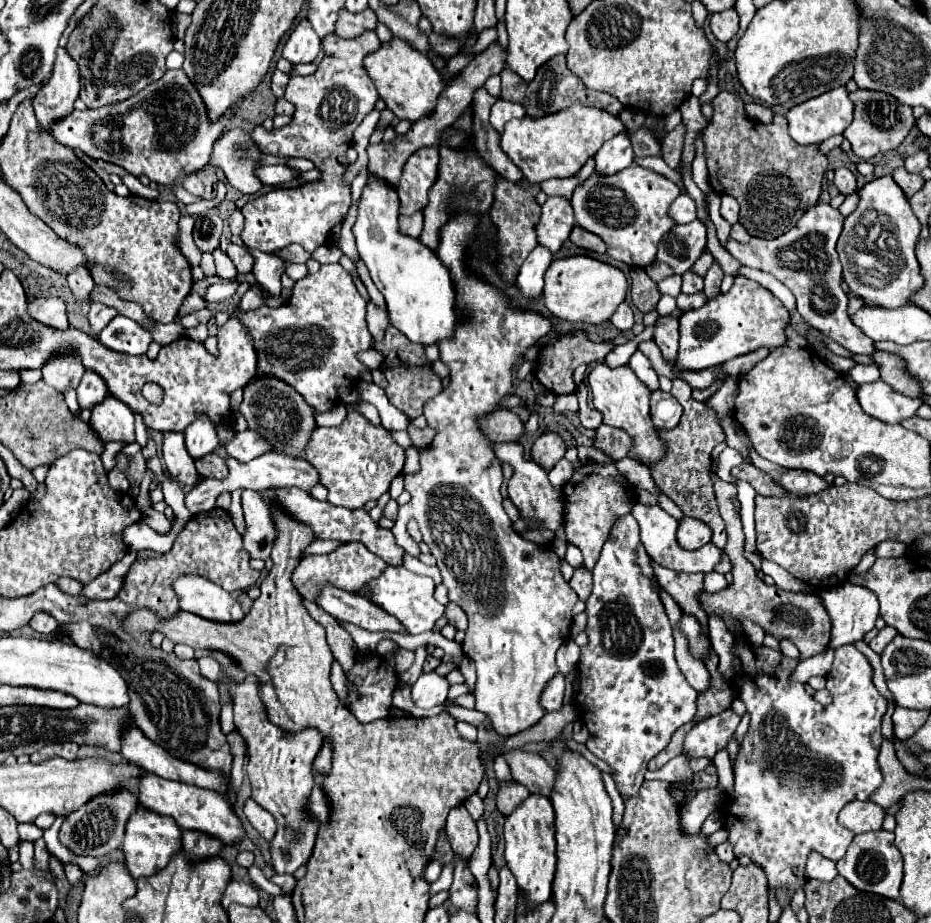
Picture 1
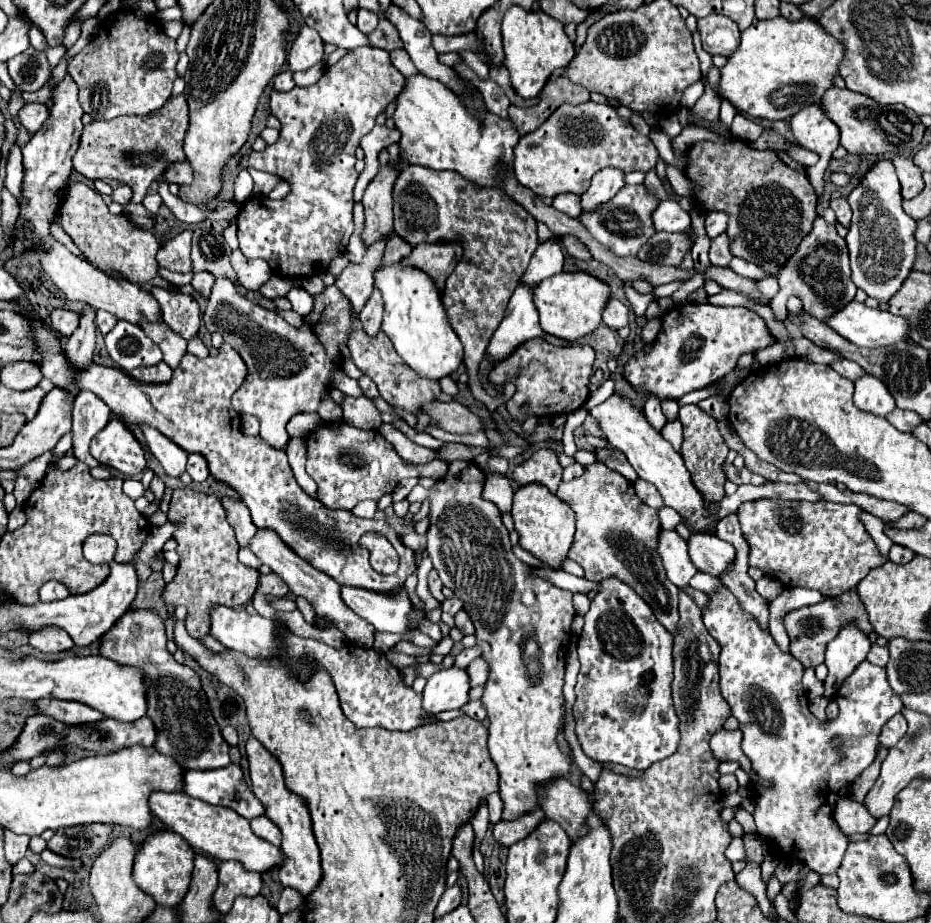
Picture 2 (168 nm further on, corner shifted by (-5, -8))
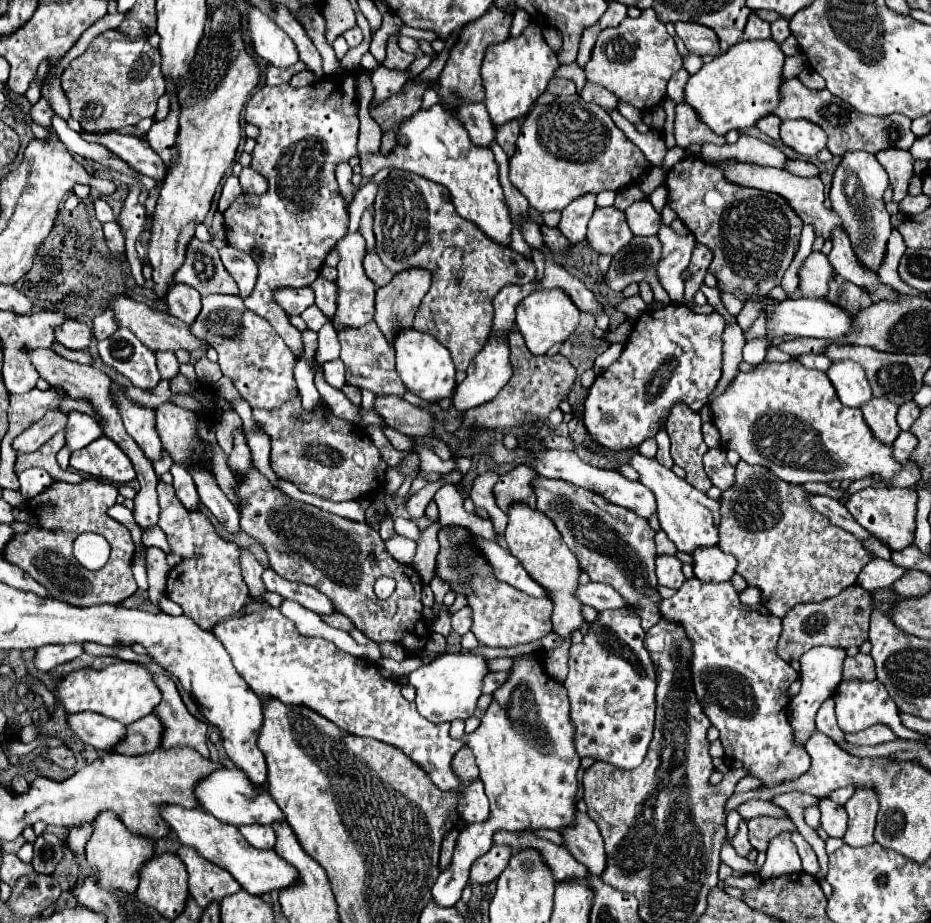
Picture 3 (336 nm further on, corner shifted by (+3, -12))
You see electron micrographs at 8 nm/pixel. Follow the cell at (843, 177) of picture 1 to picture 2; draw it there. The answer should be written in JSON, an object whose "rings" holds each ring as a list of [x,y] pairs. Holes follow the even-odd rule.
{"rings":[[[846,197],[834,199],[834,201],[830,203],[830,207],[834,209],[836,219],[838,219],[844,227],[848,227],[848,225],[850,225],[850,217],[852,217],[852,209],[850,209],[850,205],[848,205],[848,199],[846,199]]]}

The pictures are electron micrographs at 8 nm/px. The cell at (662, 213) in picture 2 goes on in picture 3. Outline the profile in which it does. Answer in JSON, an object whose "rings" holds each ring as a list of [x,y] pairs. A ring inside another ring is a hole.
{"rings":[[[648,199],[632,203],[626,211],[626,223],[634,235],[646,237],[646,235],[656,235],[658,225],[660,225],[660,215],[654,211]]]}

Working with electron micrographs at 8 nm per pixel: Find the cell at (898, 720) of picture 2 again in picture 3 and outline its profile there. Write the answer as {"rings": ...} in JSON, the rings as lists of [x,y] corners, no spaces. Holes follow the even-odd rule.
{"rings":[[[874,725],[864,731],[844,733],[844,737],[852,745],[880,745],[880,743],[888,743],[888,741],[896,739],[894,733],[890,733],[890,729],[886,729],[886,725]]]}

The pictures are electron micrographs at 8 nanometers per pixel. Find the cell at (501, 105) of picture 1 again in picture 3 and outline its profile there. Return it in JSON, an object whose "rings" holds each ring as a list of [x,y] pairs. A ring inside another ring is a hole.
{"rings":[[[440,103],[428,111],[418,111],[414,117],[406,119],[400,133],[408,139],[408,147],[396,145],[390,155],[358,155],[359,165],[362,167],[362,181],[356,185],[356,191],[362,189],[370,181],[370,177],[384,167],[422,175],[434,183],[444,185],[450,191],[450,199],[460,217],[466,217],[468,221],[478,225],[478,229],[494,243],[510,247],[510,235],[514,225],[498,181],[498,165],[494,161],[494,153],[490,149],[474,149],[474,145],[470,145],[470,137],[466,137],[466,129],[462,129],[462,123],[452,111],[444,109]]]}

